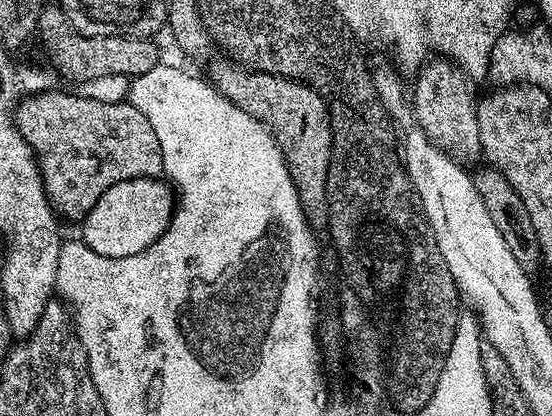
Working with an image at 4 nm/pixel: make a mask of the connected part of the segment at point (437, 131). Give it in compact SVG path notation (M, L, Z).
M434 56L419 69L413 82L414 121L432 140L432 144L439 146L448 157L459 164L471 164L470 162L476 161L477 158L481 159L483 152L478 108L466 75L453 62L441 56Z

